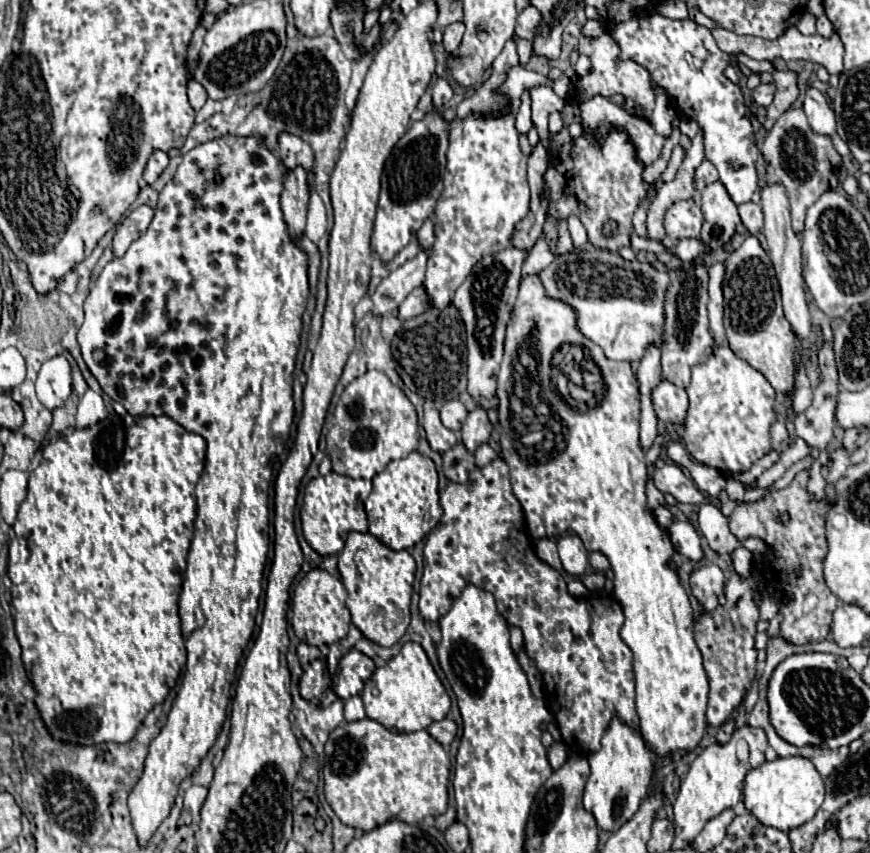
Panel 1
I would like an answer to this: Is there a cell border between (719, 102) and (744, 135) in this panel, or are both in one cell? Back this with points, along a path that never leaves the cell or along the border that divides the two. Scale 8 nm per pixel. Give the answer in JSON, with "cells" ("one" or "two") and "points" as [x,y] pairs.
{"cells":"one","points":[[742,124]]}

